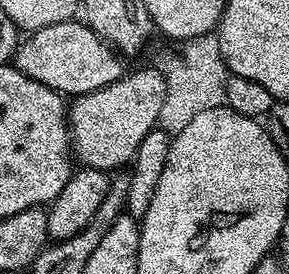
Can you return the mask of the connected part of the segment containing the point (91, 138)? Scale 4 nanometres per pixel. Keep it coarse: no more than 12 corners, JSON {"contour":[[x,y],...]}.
{"contour":[[139,68],[74,97],[78,163],[130,165],[159,123],[163,73]]}

